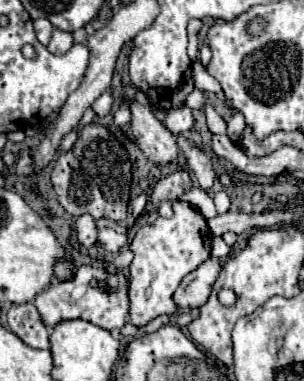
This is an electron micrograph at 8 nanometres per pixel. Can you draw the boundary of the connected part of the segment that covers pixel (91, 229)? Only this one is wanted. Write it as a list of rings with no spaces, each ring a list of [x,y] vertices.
[[[84,214],[76,220],[76,238],[78,244],[84,248],[92,248],[96,244],[96,224],[92,216]]]

